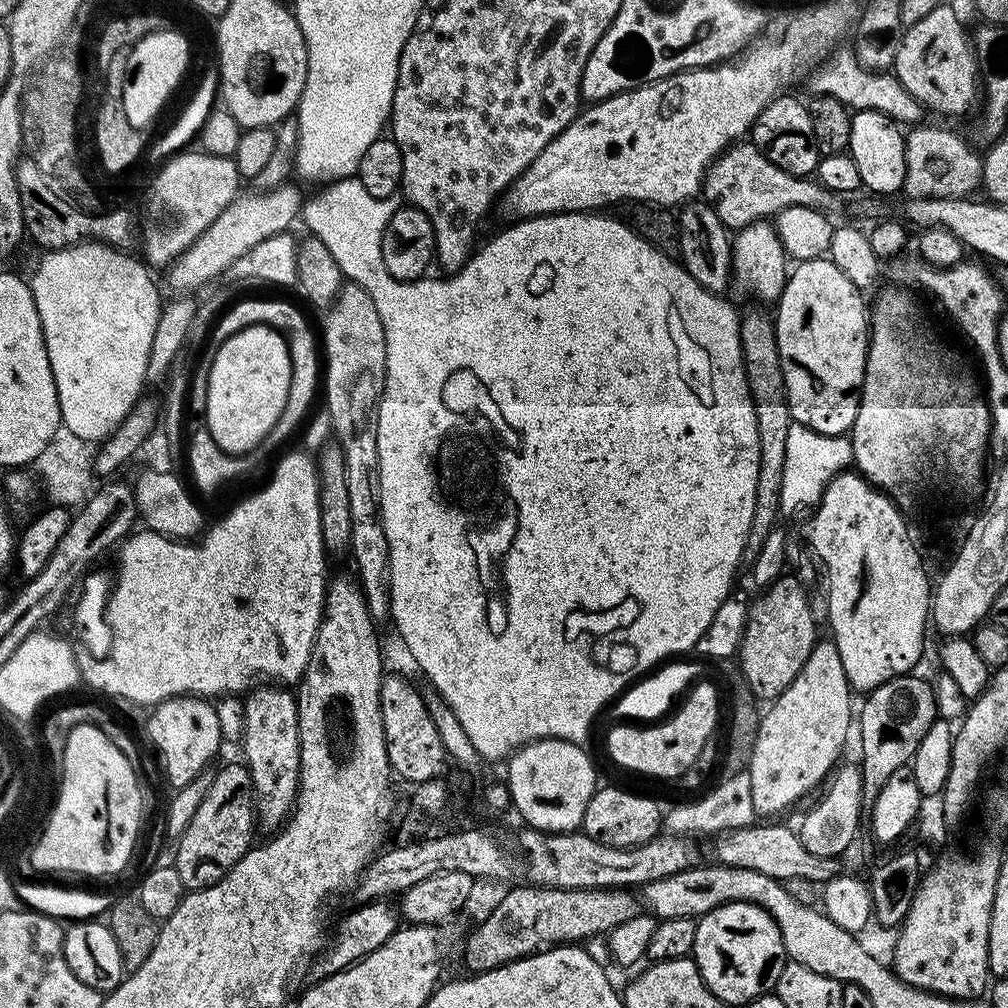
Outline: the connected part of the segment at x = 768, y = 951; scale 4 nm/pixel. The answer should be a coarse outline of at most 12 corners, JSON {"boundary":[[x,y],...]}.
{"boundary":[[758,905],[699,917],[691,959],[729,1006],[771,993],[782,934]]}

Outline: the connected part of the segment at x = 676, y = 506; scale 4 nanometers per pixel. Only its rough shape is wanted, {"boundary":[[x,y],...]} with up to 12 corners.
{"boundary":[[595,211],[396,280],[391,619],[484,762],[733,591],[740,316]]}

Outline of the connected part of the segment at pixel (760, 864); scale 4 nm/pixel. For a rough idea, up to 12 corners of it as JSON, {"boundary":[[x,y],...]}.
{"boundary":[[756,822],[717,835],[726,866],[806,878],[838,875],[831,856],[810,854],[780,822]]}

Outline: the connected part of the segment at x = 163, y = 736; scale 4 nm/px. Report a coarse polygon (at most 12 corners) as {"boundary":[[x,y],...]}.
{"boundary":[[211,699],[155,705],[148,736],[173,789],[222,747]]}

